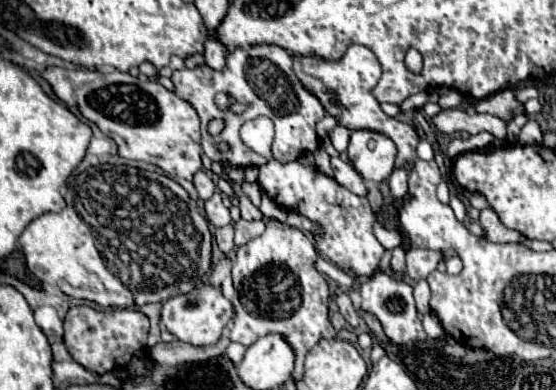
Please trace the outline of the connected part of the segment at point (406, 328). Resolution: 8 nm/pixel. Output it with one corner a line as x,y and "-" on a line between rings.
375,273
371,281
361,285
361,297
363,297
361,309
373,313
379,319
383,333
389,337
391,343
405,345
409,341
427,341
427,335
423,331
423,325
415,309
413,287
407,281
401,281
389,273

